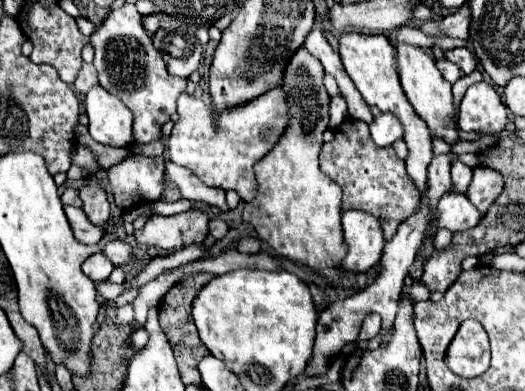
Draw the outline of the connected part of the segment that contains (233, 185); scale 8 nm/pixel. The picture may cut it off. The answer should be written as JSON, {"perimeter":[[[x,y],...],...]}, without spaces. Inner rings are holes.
{"perimeter":[[[272,88],[256,100],[226,110],[220,116],[198,96],[184,92],[178,98],[180,120],[174,124],[174,130],[166,140],[168,158],[174,164],[186,166],[206,186],[236,190],[244,202],[250,202],[258,192],[258,184],[254,180],[254,164],[260,160],[260,156],[266,156],[266,152],[270,152],[270,148],[274,148],[274,144],[280,140],[290,120],[288,110],[290,104],[286,104],[282,88]]]}

